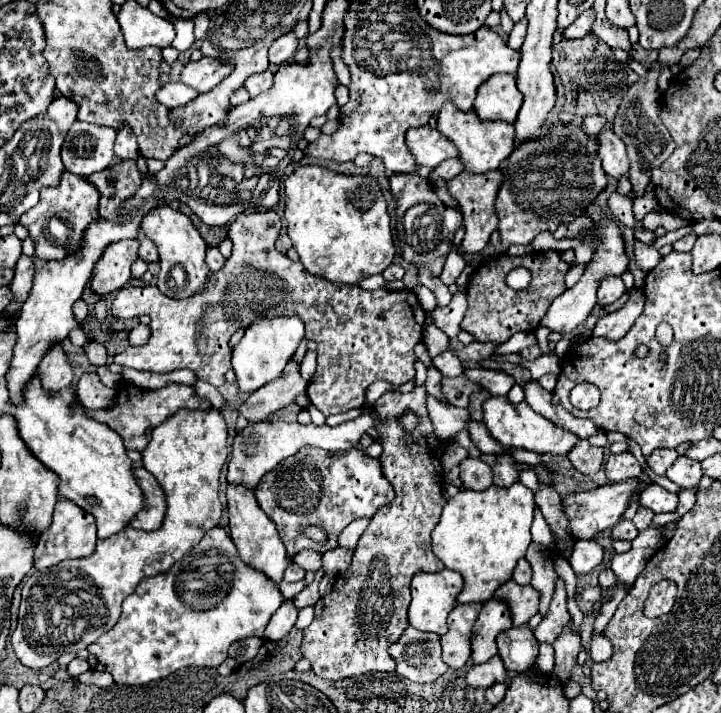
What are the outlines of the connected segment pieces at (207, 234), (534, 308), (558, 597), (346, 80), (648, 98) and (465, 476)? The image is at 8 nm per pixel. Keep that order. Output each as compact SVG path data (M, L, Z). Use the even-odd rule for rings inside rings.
M188 211L188 217L192 219L192 223L196 225L196 229L198 229L198 231L204 235L204 239L206 239L208 243L218 243L220 239L224 239L224 237L226 237L226 233L222 231L222 227L220 227L220 229L216 227L216 231L214 231L214 227L204 225L204 223L202 223L202 221L200 221L200 219L198 219L198 217L192 213L192 211Z
M554 249L538 251L538 253L530 253L522 257L510 257L510 255L490 257L472 273L468 281L468 287L466 287L468 311L460 327L468 331L476 341L496 343L496 345L506 343L518 331L536 331L540 319L548 311L554 297L566 291L564 275L568 269L570 269L570 263L566 263L560 257L560 251L554 251ZM516 267L526 267L532 273L530 285L522 291L510 289L504 281L506 273Z
M558 579L556 581L556 591L550 603L550 611L548 615L542 619L542 623L534 629L534 637L540 643L554 643L556 637L562 633L562 629L570 623L570 613L566 607L566 589L564 589L564 581Z
M336 47L334 51L332 51L332 61L334 61L334 71L336 71L336 75L338 75L338 81L342 83L342 85L350 85L350 71L348 71L348 67L346 67L346 63L342 61L342 57L340 57L340 53L342 53L342 49L340 47Z
M654 69L648 71L648 75L644 79L638 79L638 83L634 83L628 93L624 95L616 119L614 119L614 133L626 143L628 147L628 157L630 157L630 183L634 193L640 197L644 187L650 183L650 173L652 169L660 167L662 161L666 161L672 151L674 151L674 141L668 133L668 129L662 125L662 121L658 119L658 99L660 93L656 91L656 83L658 83L658 73Z
M464 459L460 463L460 479L464 487L474 491L484 491L492 485L492 469L480 459Z

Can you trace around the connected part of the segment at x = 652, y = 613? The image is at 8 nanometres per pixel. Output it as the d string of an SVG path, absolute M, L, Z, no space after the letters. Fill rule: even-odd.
M662 580L655 584L644 603L644 615L654 619L668 613L674 605L674 595L676 595L676 585L672 581Z

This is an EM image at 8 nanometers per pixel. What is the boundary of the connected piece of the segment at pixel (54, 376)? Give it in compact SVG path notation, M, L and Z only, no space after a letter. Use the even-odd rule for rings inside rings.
M56 345L56 349L52 349L52 353L48 353L48 357L44 357L44 361L40 363L40 369L38 369L38 377L40 377L42 387L52 393L66 389L72 383L72 367L70 367L64 351L60 349L60 345Z

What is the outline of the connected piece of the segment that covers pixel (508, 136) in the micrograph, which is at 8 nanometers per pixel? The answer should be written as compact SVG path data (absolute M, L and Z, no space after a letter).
M444 105L444 109L440 109L438 131L456 145L458 157L464 169L470 173L486 173L498 169L500 163L514 151L514 125L504 121L482 121L474 111L460 111L454 105Z

